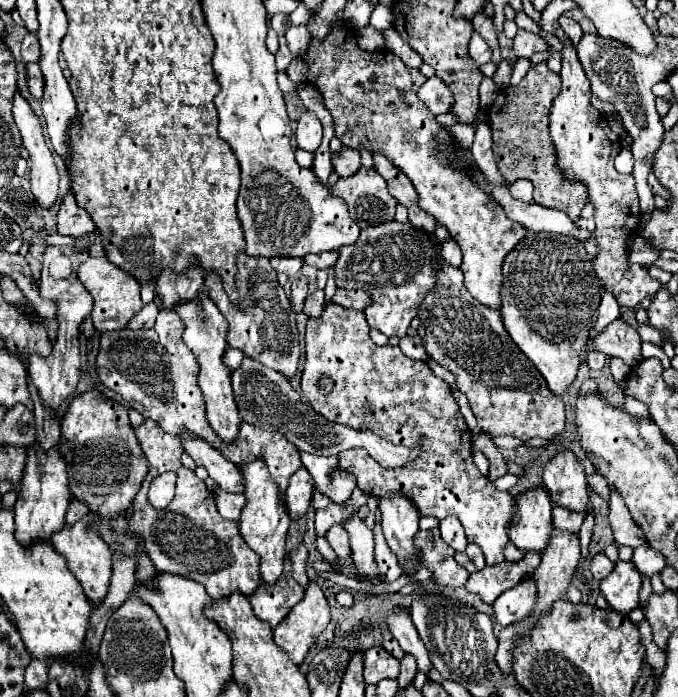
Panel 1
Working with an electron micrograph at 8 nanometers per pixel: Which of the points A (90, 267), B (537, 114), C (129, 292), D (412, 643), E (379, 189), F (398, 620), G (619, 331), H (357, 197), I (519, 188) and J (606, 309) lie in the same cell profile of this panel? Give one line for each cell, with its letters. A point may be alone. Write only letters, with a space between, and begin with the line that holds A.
A C
B
D F
E H
G
I
J

